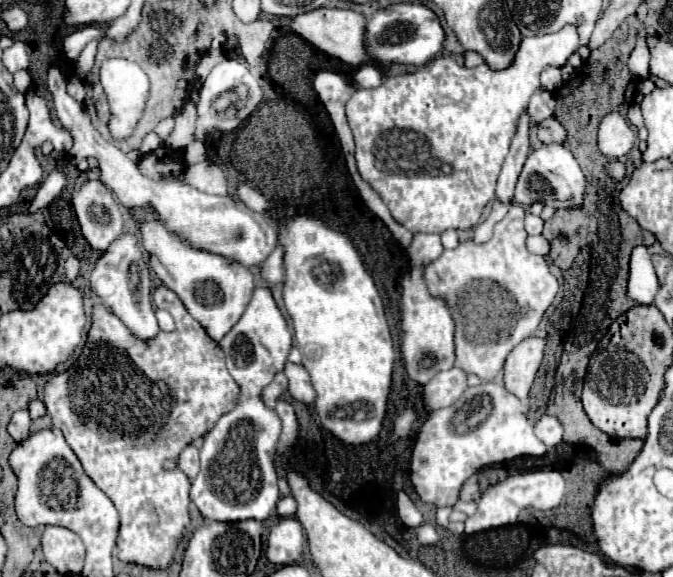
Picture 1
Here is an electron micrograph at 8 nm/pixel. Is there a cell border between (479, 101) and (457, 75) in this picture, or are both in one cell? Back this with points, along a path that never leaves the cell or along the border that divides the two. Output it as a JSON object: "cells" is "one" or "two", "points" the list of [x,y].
{"cells":"one","points":[[475,83]]}

